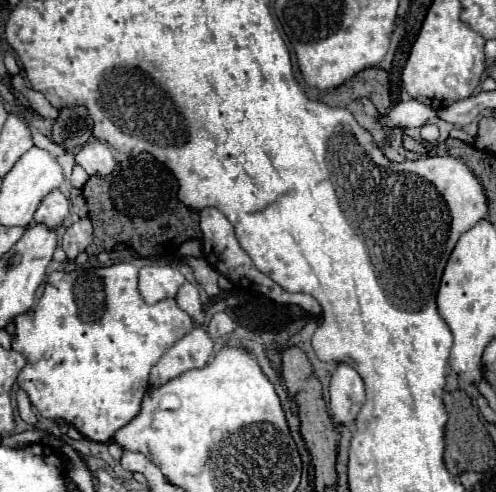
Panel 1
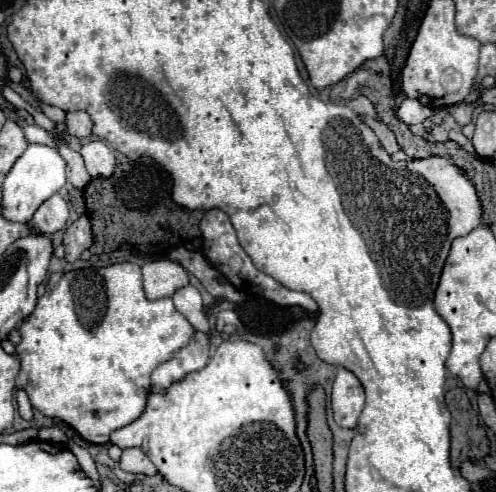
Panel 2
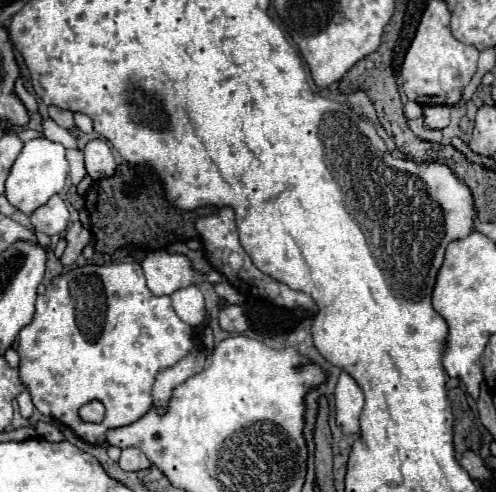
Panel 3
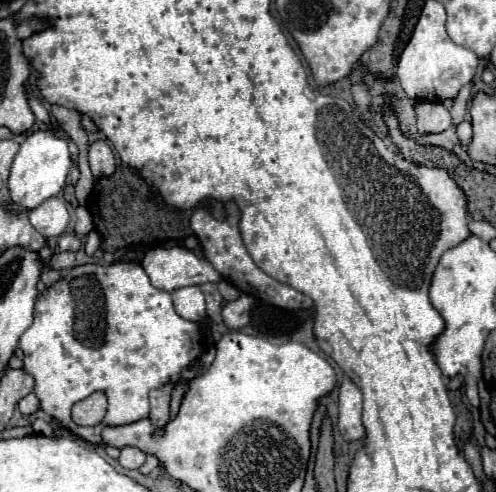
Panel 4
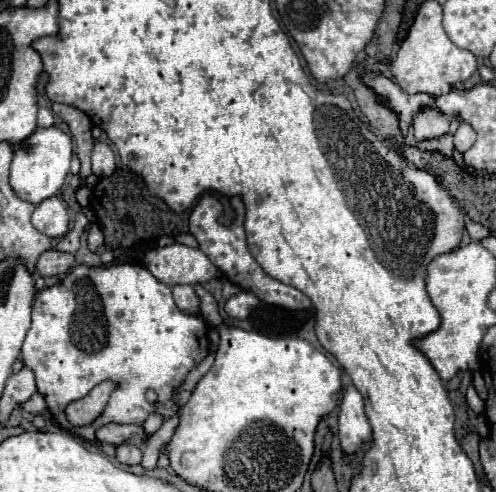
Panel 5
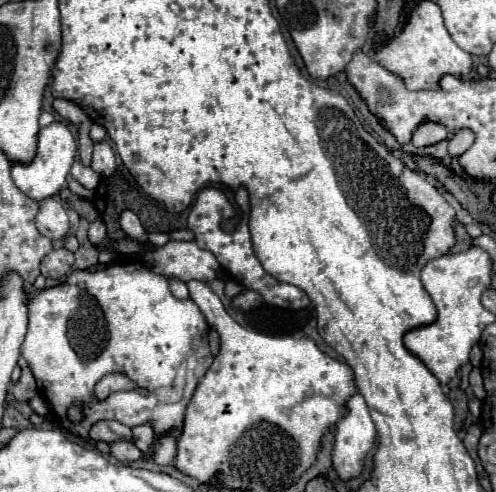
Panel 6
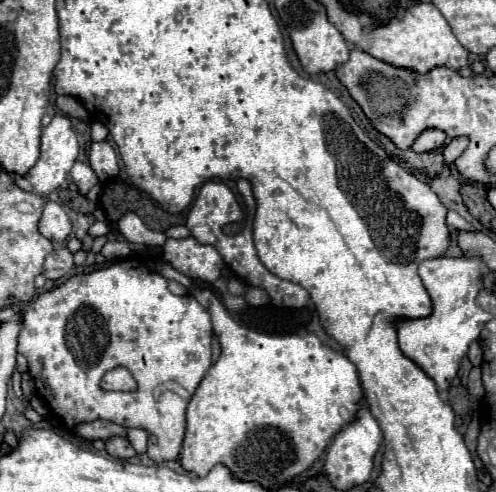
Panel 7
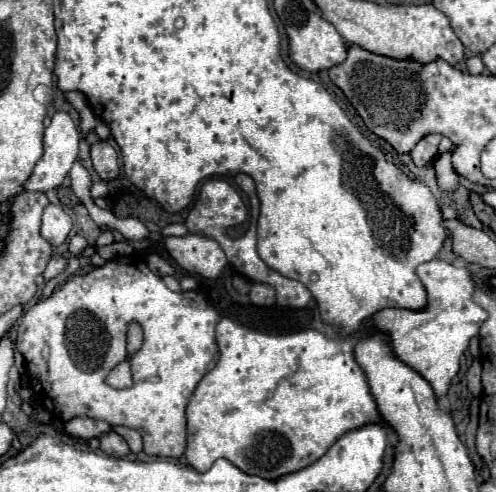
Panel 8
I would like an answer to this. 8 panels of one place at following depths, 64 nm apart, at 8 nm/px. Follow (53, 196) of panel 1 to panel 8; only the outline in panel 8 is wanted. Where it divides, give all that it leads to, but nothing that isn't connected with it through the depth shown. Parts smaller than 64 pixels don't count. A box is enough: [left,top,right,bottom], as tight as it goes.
[40,204,72,246]

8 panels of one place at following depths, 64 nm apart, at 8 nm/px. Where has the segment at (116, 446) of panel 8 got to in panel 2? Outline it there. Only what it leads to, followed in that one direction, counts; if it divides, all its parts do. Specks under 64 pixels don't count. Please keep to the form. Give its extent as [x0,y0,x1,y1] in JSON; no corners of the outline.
[120,448,156,476]

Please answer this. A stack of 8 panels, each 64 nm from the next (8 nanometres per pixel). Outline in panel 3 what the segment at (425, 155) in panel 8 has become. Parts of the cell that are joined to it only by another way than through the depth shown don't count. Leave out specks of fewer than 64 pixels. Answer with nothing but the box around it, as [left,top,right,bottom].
[422,106,450,130]

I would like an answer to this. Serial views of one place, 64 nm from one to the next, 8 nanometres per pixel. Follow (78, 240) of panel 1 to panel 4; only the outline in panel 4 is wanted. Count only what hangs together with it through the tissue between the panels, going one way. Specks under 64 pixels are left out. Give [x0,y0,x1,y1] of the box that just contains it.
[50,252,74,270]

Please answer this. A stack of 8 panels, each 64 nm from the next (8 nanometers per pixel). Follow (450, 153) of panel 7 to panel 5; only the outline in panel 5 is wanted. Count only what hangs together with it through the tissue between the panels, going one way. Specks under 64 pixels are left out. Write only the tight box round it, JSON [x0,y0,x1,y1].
[454,126,474,152]

